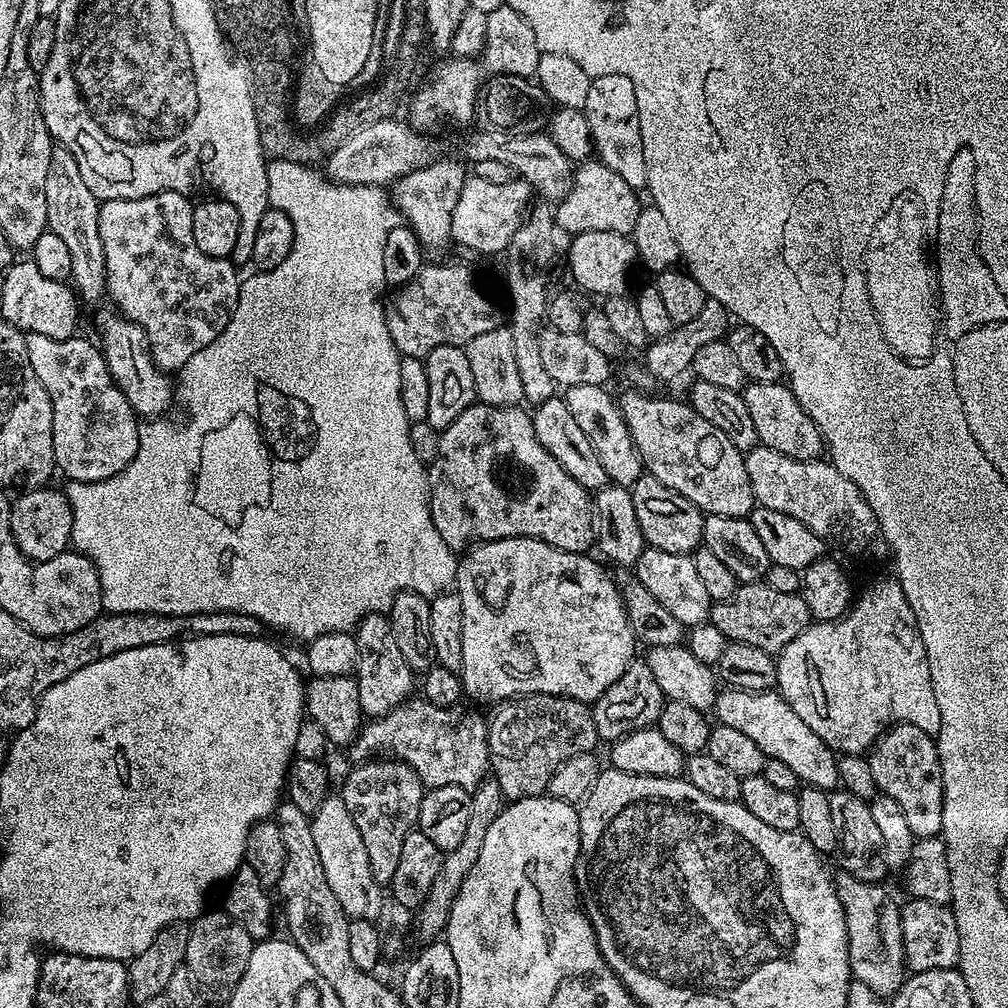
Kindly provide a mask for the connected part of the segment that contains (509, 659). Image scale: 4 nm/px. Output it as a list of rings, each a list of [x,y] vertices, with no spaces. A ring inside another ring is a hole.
[[[511,536],[505,540],[481,542],[463,553],[462,559],[456,566],[454,591],[462,598],[462,634],[460,635],[462,662],[458,675],[467,699],[481,700],[484,704],[495,705],[497,702],[518,696],[531,696],[533,692],[541,692],[551,696],[569,696],[575,700],[594,702],[607,688],[614,686],[618,678],[622,678],[626,666],[630,666],[637,655],[638,641],[630,630],[630,622],[624,609],[624,599],[620,597],[620,592],[616,589],[613,573],[611,571],[608,573],[609,569],[599,559],[591,560],[590,557],[591,555],[582,552],[558,550],[552,544],[525,536]]]

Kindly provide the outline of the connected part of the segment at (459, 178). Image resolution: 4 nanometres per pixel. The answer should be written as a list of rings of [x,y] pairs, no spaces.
[[[436,158],[424,168],[406,173],[390,188],[390,200],[403,223],[411,228],[425,249],[440,248],[452,240],[452,215],[462,192],[466,172],[456,160]]]

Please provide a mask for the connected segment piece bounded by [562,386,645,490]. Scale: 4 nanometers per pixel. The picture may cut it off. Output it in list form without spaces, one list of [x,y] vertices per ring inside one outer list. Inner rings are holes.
[[[570,386],[563,393],[562,399],[570,406],[570,414],[574,414],[582,434],[590,438],[590,446],[594,446],[594,454],[598,454],[598,462],[606,469],[609,481],[619,488],[632,489],[634,482],[645,475],[644,463],[640,461],[638,450],[630,438],[630,430],[626,426],[624,416],[620,412],[619,403],[608,393],[604,386]]]

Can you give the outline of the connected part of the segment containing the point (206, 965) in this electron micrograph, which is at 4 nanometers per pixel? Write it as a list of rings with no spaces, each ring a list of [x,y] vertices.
[[[223,910],[205,911],[191,921],[183,963],[190,970],[194,982],[198,982],[198,990],[205,1001],[227,1002],[231,998],[242,974],[246,974],[246,962],[250,962],[253,943],[250,933]]]

